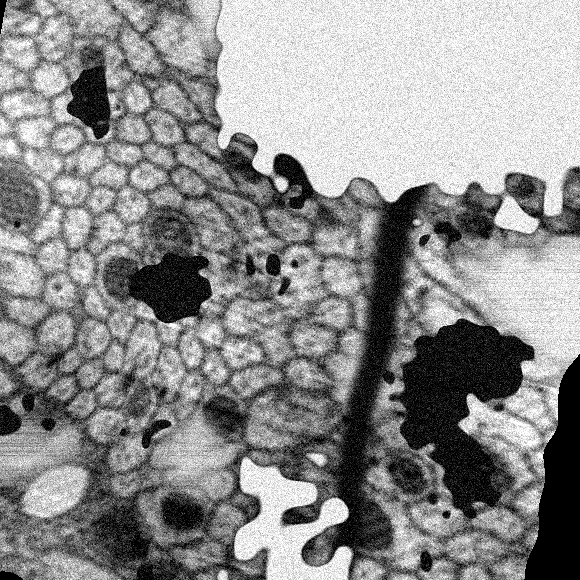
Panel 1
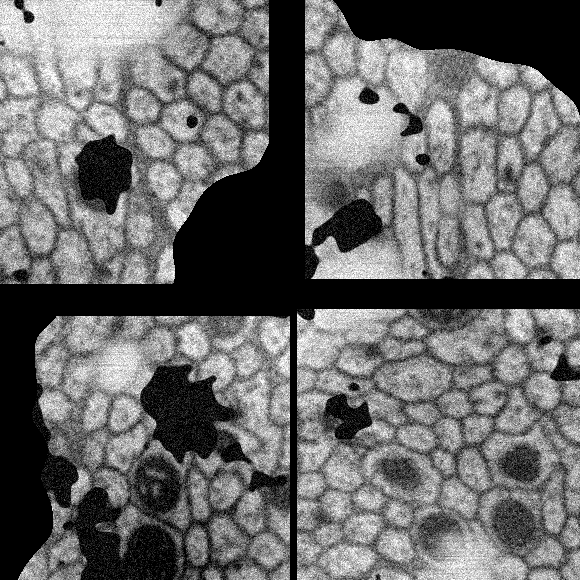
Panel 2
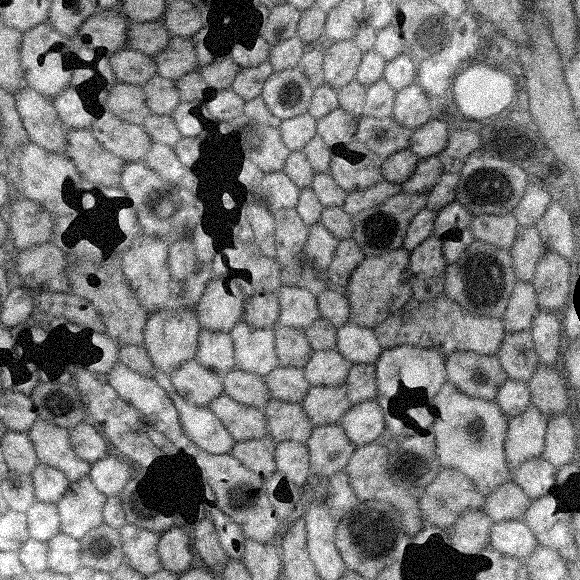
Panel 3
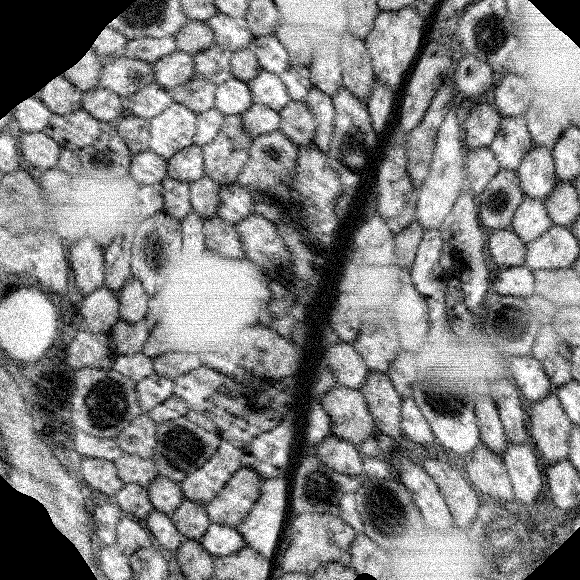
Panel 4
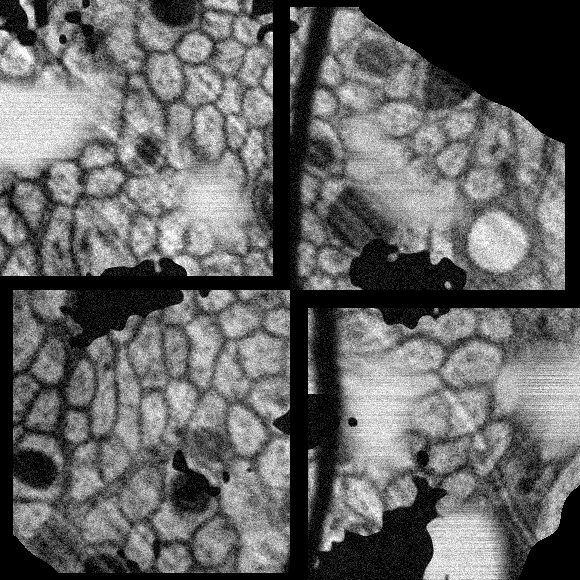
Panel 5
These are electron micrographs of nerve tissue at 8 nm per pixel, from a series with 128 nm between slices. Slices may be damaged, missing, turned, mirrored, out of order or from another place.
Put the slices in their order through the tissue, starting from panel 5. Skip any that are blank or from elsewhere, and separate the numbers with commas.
5, 2, 1, 3, 4

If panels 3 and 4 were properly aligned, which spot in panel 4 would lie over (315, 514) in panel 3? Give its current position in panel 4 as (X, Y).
(406, 456)

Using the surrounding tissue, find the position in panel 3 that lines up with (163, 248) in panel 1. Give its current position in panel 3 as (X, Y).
(261, 133)

